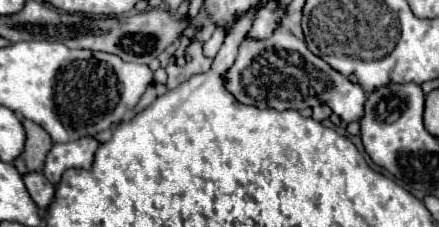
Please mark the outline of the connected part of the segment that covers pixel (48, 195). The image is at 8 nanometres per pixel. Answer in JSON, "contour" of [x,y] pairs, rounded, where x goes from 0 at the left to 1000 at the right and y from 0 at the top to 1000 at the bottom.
{"contour":[[[91,758],[59,767],[59,775],[55,775],[55,811],[59,811],[59,828],[64,828],[64,855],[73,863],[73,881],[82,890],[82,907],[87,907],[91,925],[105,925],[105,916],[118,899],[128,837],[123,837],[123,819],[100,784],[100,767],[91,767]]]}

